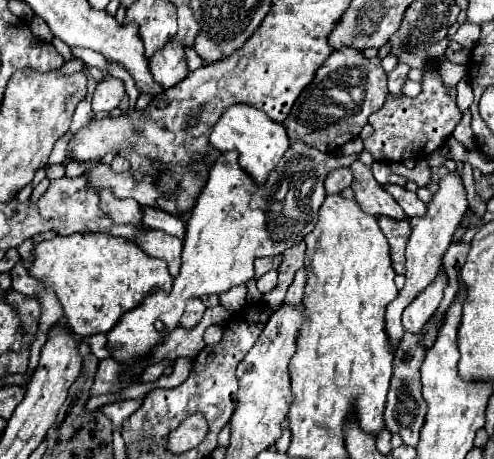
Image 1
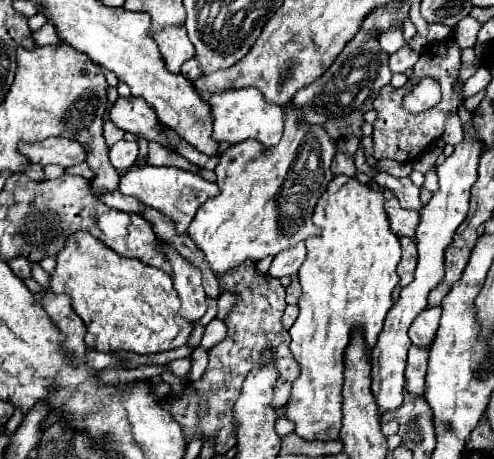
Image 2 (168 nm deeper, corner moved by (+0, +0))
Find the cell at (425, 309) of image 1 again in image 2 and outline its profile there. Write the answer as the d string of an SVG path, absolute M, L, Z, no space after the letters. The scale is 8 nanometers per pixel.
M440 305L438 307L426 307L420 311L420 315L414 319L414 323L408 329L408 335L414 345L430 345L434 341L436 329L440 323Z

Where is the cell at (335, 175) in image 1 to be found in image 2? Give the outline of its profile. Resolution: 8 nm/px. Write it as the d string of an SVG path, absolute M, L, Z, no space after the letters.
M336 153L334 161L332 161L332 173L334 173L334 175L354 177L354 175L356 175L356 167L354 167L354 159L352 159L352 155Z

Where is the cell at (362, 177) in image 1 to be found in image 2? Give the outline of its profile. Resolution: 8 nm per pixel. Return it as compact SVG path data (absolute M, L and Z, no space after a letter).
M374 181L370 183L372 189L378 189L386 195L386 201L384 201L384 211L388 215L388 221L390 221L390 229L396 233L396 235L408 235L408 237L414 237L414 229L418 225L418 211L406 211L398 205L398 199L386 189L380 189Z

